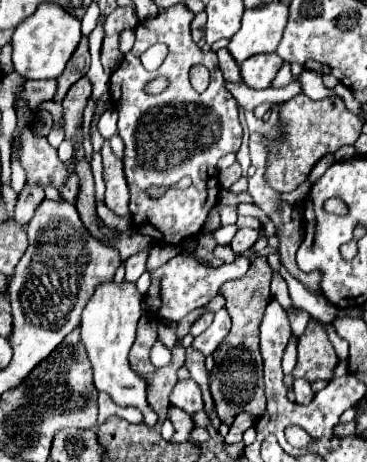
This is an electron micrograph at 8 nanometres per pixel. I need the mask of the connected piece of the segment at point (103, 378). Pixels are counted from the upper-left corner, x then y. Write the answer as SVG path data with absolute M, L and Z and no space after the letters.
M111 281L99 285L81 315L81 343L89 355L97 391L107 393L119 407L137 407L145 417L145 423L155 425L157 413L147 401L149 385L139 373L131 369L129 363L129 351L135 341L137 321L141 317L141 299L143 297L133 283L123 281L121 285L117 285L115 281Z

